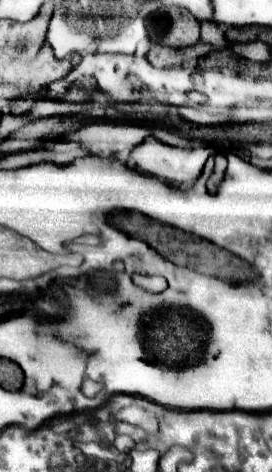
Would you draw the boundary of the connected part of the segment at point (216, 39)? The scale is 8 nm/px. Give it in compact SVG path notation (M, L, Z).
M212 20L210 22L202 22L202 42L212 44L214 48L228 46L226 38L224 38L224 34L220 30L220 26L216 22L212 22Z

